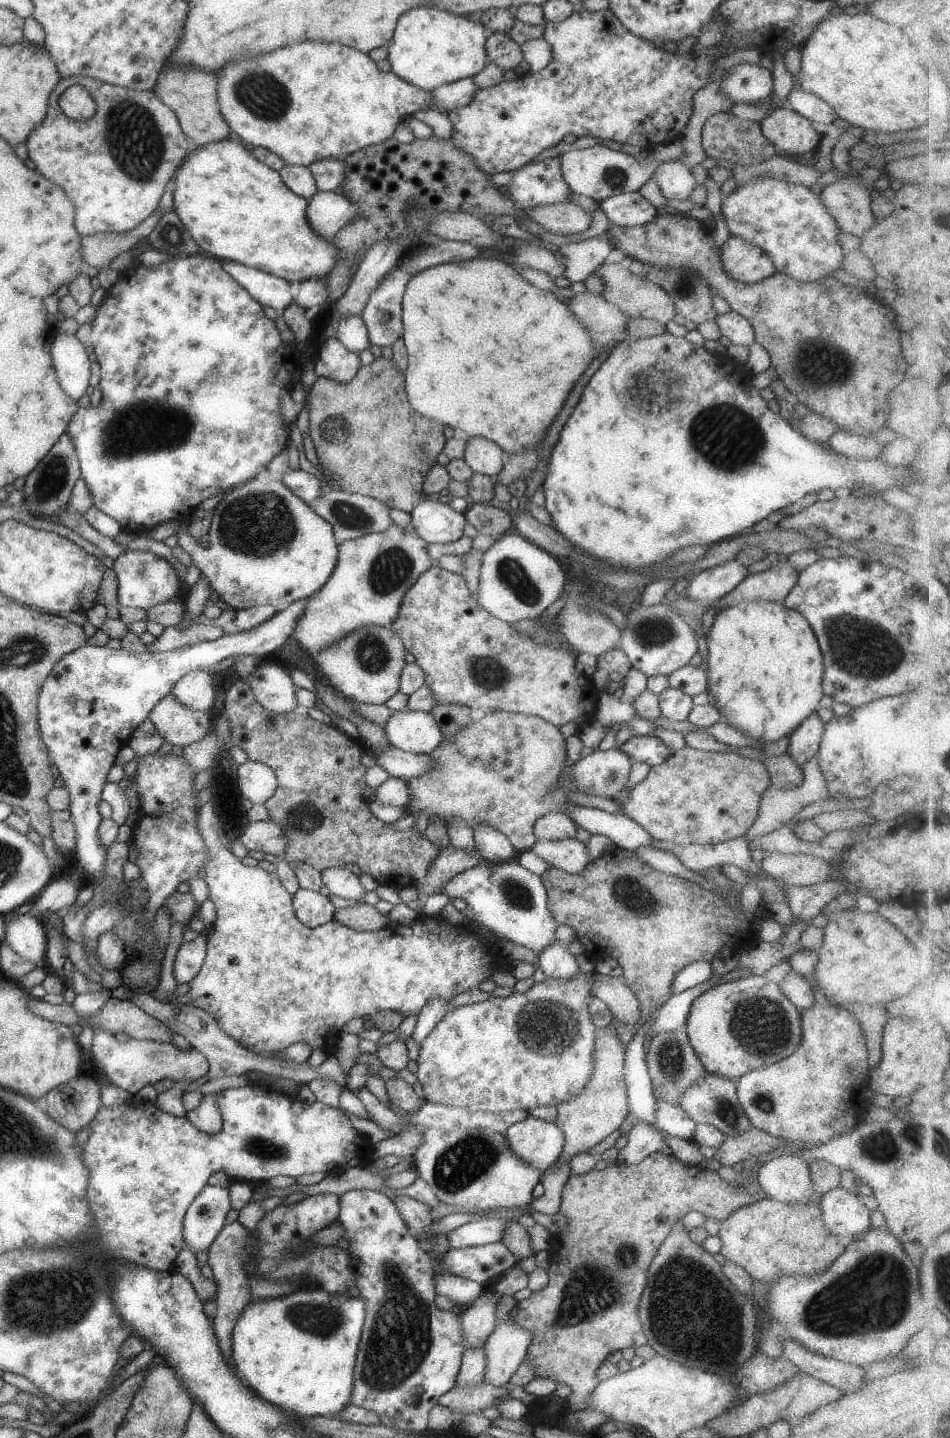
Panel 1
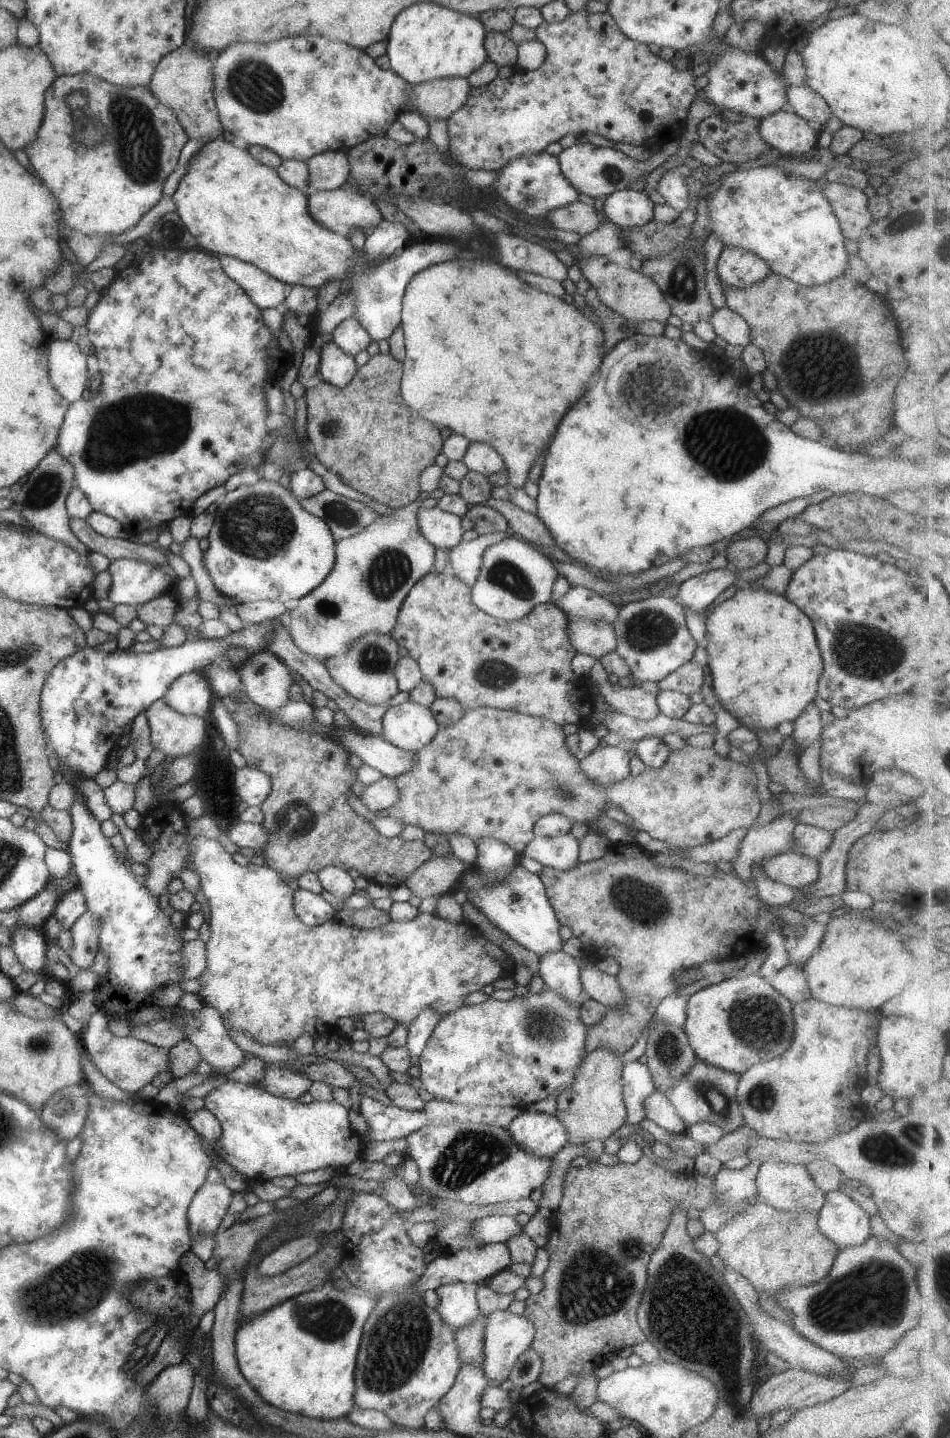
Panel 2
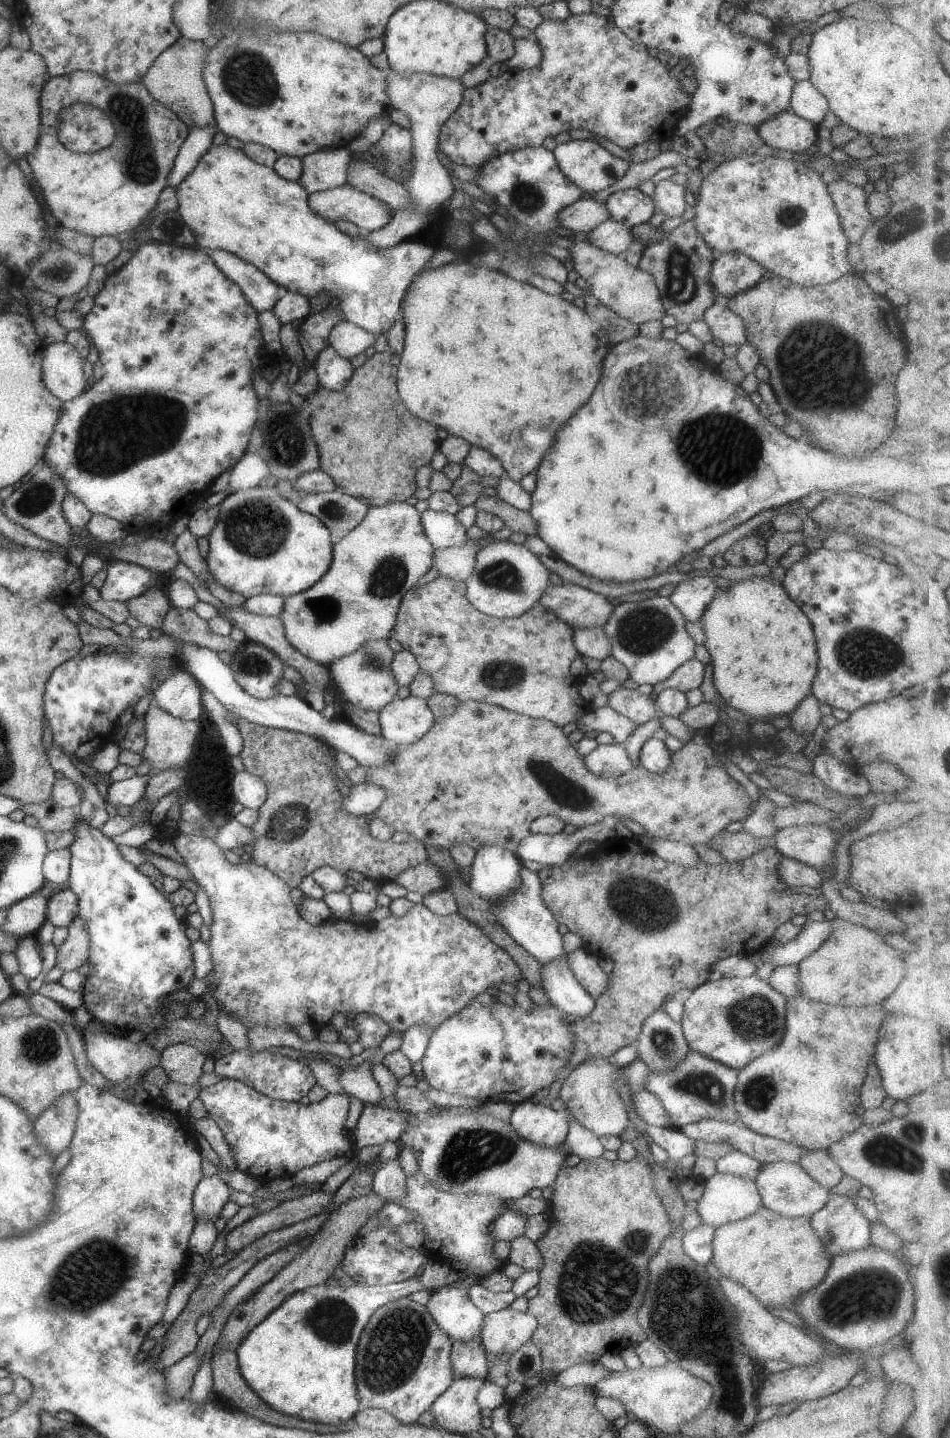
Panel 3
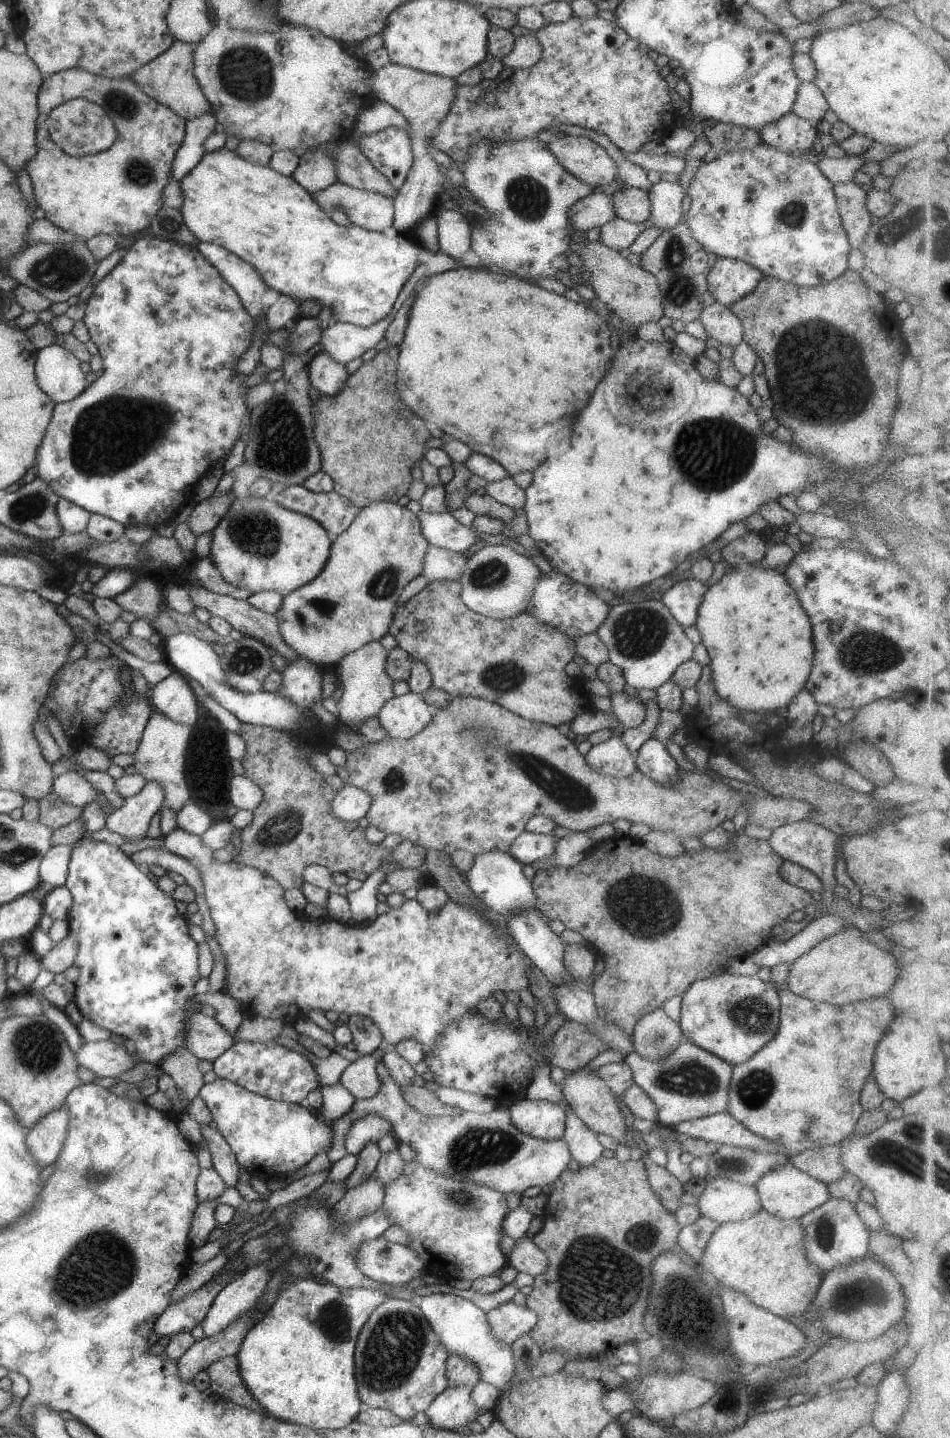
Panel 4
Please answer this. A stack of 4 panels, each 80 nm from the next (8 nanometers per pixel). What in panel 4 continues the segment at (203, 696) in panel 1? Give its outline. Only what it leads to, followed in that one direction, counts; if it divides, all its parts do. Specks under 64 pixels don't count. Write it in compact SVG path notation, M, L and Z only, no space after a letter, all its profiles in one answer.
M175 670L150 690L149 703L173 722L192 725L197 718L197 693L183 675Z

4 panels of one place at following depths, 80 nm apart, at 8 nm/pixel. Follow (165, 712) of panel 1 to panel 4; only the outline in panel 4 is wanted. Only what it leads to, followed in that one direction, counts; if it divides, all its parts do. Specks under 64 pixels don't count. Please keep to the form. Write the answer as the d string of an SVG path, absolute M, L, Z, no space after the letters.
M151 706L141 740L134 752L135 774L141 774L145 781L155 781L164 790L164 806L176 812L188 802L189 793L184 781L185 753L192 725L184 725L169 720Z

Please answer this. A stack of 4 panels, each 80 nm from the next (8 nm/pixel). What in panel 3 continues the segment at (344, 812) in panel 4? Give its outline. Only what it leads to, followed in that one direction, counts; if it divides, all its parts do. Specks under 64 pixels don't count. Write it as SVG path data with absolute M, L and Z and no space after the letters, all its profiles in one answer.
M359 783L349 788L347 798L342 797L342 809L349 814L363 816L373 814L375 809L385 800L384 788L373 783Z

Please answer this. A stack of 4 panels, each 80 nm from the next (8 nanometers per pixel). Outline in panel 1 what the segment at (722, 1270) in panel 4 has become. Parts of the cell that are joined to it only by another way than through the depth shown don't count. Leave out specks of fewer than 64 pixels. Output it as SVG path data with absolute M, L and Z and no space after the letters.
M767 1196L763 1197L761 1200L752 1202L751 1204L739 1207L738 1209L735 1209L733 1212L731 1212L731 1214L729 1214L726 1219L723 1219L720 1222L720 1226L716 1232L716 1235L721 1239L722 1245L719 1249L719 1253L721 1253L721 1256L723 1256L725 1260L731 1261L737 1266L740 1266L752 1278L753 1282L763 1281L763 1283L767 1285L771 1284L773 1281L777 1281L778 1278L783 1275L810 1275L811 1273L818 1273L819 1271L822 1271L831 1264L832 1260L835 1260L836 1256L839 1256L840 1252L843 1252L843 1249L846 1245L846 1242L843 1241L841 1237L832 1235L831 1232L828 1231L828 1228L824 1226L821 1207L819 1204L780 1203L779 1201L773 1200Z

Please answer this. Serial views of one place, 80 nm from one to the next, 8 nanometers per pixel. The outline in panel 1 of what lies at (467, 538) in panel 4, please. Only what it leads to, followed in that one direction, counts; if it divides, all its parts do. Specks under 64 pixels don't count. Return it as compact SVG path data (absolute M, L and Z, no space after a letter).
M425 496L411 509L410 517L415 534L429 544L447 544L457 540L462 536L466 523L464 513Z

